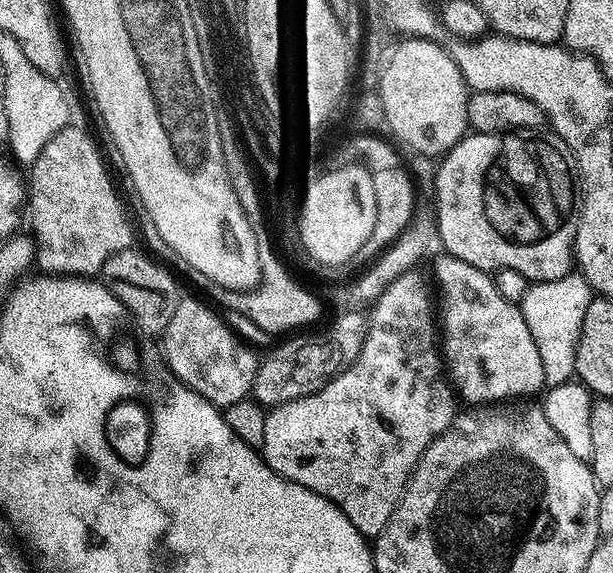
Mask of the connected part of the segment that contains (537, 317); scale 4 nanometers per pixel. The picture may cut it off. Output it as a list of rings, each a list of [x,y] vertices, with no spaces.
[[[571,272],[560,276],[560,280],[533,283],[520,304],[524,324],[532,332],[536,352],[540,352],[540,364],[544,364],[546,386],[559,386],[575,377],[576,344],[580,340],[580,328],[584,324],[584,312],[592,291],[588,280],[581,272]]]

